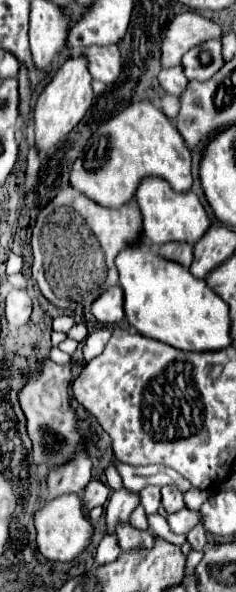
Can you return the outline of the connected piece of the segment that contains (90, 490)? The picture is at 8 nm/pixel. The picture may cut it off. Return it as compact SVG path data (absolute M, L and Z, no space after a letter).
M91 479L83 491L83 505L85 509L91 511L97 505L105 505L107 497L109 497L109 487L99 479Z

